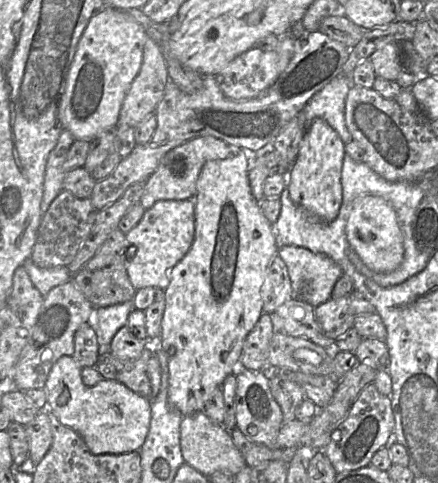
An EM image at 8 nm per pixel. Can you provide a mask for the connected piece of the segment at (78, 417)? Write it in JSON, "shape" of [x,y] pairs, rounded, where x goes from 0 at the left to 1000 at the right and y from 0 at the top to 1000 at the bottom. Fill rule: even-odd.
{"shape":[[[142,737],[121,756],[103,793],[107,849],[119,851],[148,882],[164,886],[192,911],[212,940],[279,940],[317,934],[336,905],[345,872],[345,832],[283,795],[235,785],[210,801],[187,791],[187,760],[164,737]]]}

